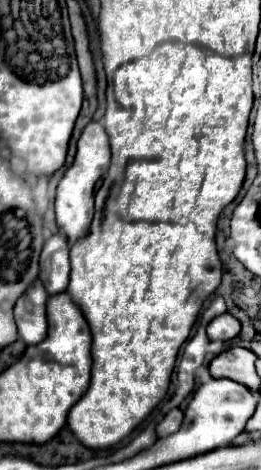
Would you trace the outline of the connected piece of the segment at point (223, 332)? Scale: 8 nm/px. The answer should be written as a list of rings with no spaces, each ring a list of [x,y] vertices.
[[[222,314],[218,318],[214,318],[210,324],[208,324],[208,338],[210,340],[232,340],[236,338],[240,332],[240,322],[232,316],[232,314]]]

